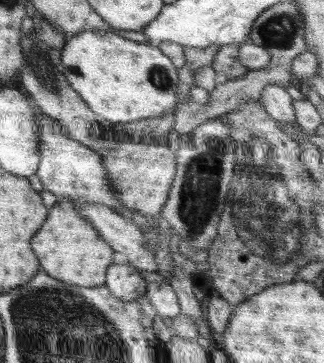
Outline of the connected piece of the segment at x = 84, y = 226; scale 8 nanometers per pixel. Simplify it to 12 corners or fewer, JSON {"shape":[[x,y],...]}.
{"shape":[[71,203],[31,239],[41,269],[105,285],[117,253]]}

